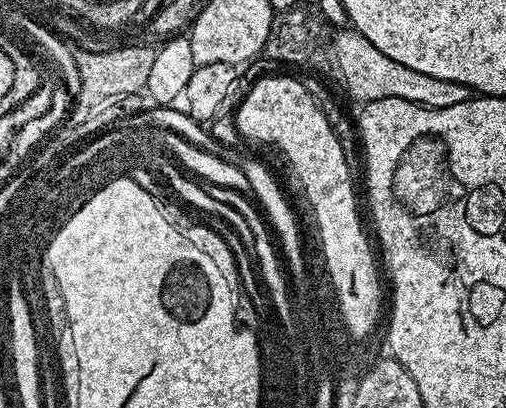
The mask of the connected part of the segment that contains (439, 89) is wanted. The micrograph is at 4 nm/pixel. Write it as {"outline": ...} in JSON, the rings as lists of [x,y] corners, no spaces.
{"outline":[[[345,27],[340,34],[335,34],[332,41],[334,65],[340,69],[340,77],[348,88],[348,93],[359,103],[377,101],[378,99],[406,99],[415,105],[426,105],[429,109],[454,107],[458,103],[471,101],[473,90],[462,83],[450,83],[450,79],[434,79],[434,75],[422,75],[422,71],[414,71],[414,67],[405,67],[402,63],[394,63],[390,55],[382,55],[370,39],[366,39],[351,27]]]}

